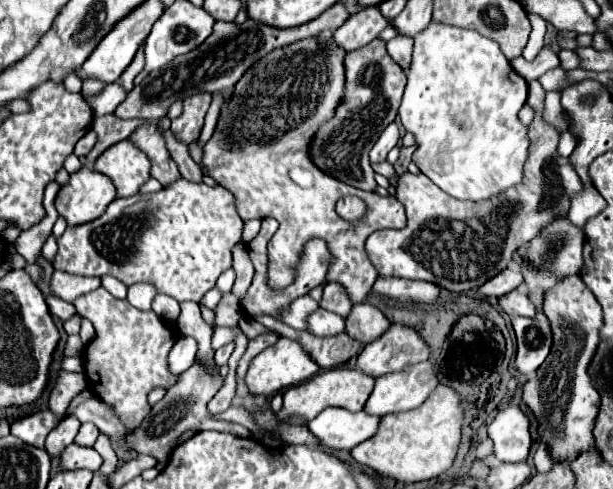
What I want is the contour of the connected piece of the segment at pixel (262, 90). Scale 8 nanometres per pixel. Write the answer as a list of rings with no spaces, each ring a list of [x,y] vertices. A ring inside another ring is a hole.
[[[317,38],[301,40],[287,44],[285,48],[275,48],[263,60],[257,60],[253,68],[247,68],[245,76],[233,88],[229,104],[221,108],[219,122],[211,140],[203,146],[203,174],[211,176],[219,186],[227,188],[235,196],[235,208],[243,221],[272,217],[279,222],[279,230],[269,242],[269,284],[273,288],[285,288],[293,282],[293,268],[303,250],[305,240],[309,238],[325,238],[331,253],[326,276],[327,283],[337,282],[345,288],[349,300],[359,304],[371,292],[373,282],[377,280],[377,272],[365,254],[365,240],[369,234],[383,228],[405,228],[407,216],[405,208],[397,198],[379,196],[373,192],[357,190],[349,184],[341,184],[341,180],[333,180],[333,176],[321,172],[313,160],[309,160],[309,140],[313,140],[313,132],[325,122],[331,120],[341,96],[345,94],[345,50],[329,38],[327,42],[319,42]],[[341,196],[359,196],[367,212],[359,222],[347,222],[335,212],[335,202]]]

